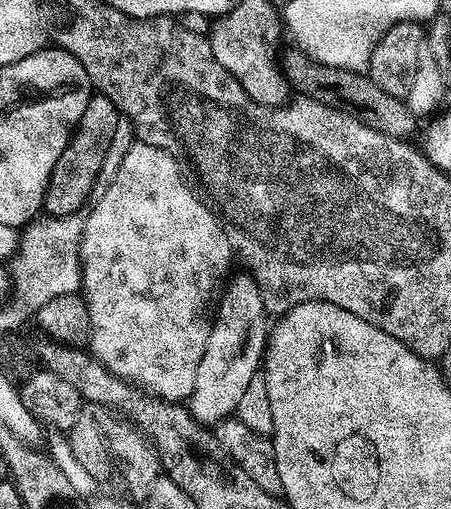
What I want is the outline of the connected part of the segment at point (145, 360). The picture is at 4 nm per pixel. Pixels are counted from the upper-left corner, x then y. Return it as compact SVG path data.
M135 140L134 145L128 147L128 155L124 155L124 163L120 163L120 171L116 171L116 179L112 179L104 195L97 197L86 213L82 236L82 287L80 290L81 296L86 298L86 306L92 319L89 352L93 353L97 361L104 363L108 371L112 371L118 377L123 377L124 380L137 385L139 389L155 397L161 397L163 401L175 403L182 403L189 399L196 387L196 371L200 368L204 346L208 344L210 328L214 325L218 299L232 273L232 268L230 269L232 250L228 243L228 235L222 230L221 220L216 216L215 210L193 188L190 190L186 186L182 173L184 174L184 169L179 161L160 147L152 147L140 140Z

